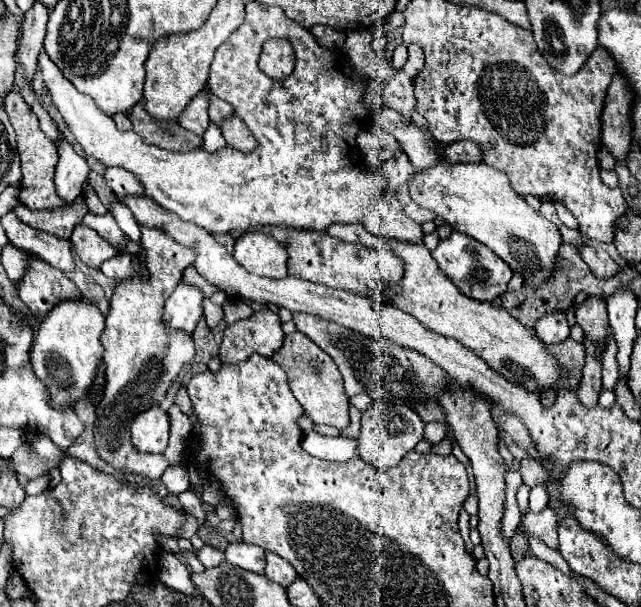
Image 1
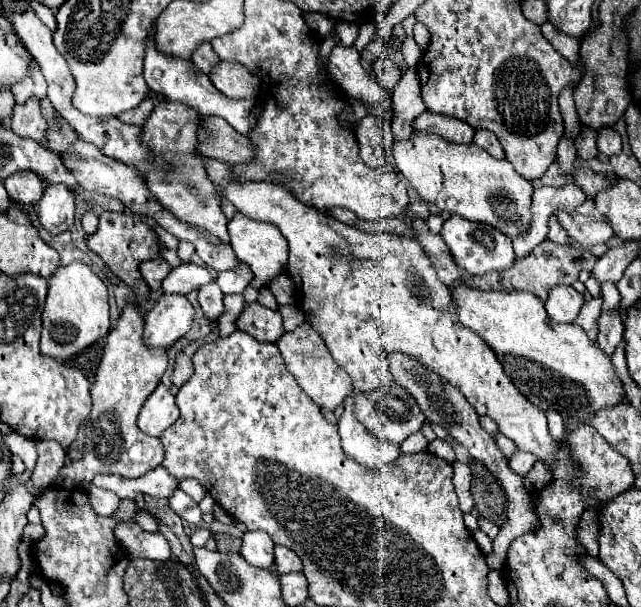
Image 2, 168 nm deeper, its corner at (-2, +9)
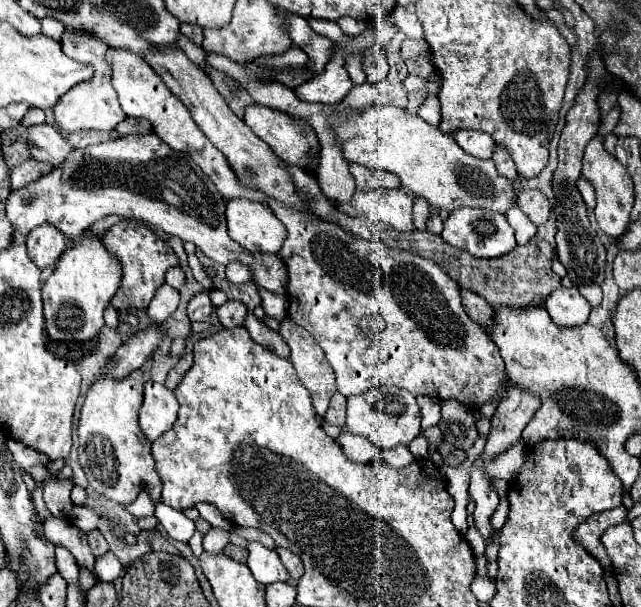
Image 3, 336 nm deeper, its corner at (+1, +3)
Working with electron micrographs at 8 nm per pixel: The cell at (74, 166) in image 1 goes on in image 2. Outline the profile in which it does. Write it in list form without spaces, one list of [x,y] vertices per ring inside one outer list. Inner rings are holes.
[[[53,183],[37,203],[41,225],[51,233],[67,231],[75,217],[75,193],[65,183]]]

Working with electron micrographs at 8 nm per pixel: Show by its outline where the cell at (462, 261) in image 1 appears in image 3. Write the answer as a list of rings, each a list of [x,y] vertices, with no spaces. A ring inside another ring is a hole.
[[[476,207],[454,209],[448,215],[448,219],[444,221],[442,237],[452,247],[464,249],[464,251],[472,253],[474,257],[484,257],[484,259],[488,259],[488,257],[500,257],[504,253],[510,253],[516,247],[514,231],[512,231],[506,215],[496,213],[496,211],[488,211],[488,209],[476,209]]]

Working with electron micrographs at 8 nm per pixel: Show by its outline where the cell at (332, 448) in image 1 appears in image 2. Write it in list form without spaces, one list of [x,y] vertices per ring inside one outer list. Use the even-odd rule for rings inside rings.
[[[353,391],[345,399],[345,413],[341,419],[338,420],[332,411],[326,409],[322,409],[322,414],[329,422],[338,423],[341,447],[349,457],[353,457],[355,461],[369,465],[369,467],[383,467],[383,463],[395,461],[401,455],[401,451],[399,451],[399,447],[387,443],[385,439],[375,439],[373,435],[369,435],[369,431],[361,423],[355,423],[353,405],[355,405],[357,395],[359,393]]]

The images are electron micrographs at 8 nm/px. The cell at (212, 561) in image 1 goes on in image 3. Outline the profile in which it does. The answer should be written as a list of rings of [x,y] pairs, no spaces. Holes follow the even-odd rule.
[[[212,527],[206,535],[204,535],[204,551],[208,553],[220,553],[228,543],[228,533],[222,529]]]

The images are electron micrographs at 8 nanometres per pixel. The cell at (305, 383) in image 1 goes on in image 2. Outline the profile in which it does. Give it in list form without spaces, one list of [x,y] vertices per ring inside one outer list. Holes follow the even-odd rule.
[[[307,323],[299,325],[295,331],[285,331],[281,339],[277,341],[277,347],[285,359],[285,365],[289,373],[295,377],[297,385],[319,405],[325,409],[335,411],[339,405],[343,405],[345,397],[353,391],[351,377],[335,363],[335,359],[329,355],[329,349],[321,335]]]

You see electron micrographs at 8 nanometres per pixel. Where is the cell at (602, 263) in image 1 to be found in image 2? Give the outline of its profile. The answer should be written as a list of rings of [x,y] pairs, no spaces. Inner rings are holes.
[[[555,213],[563,229],[569,233],[573,241],[577,241],[583,247],[595,247],[595,245],[605,245],[611,237],[611,225],[603,219],[593,219],[581,213]]]

